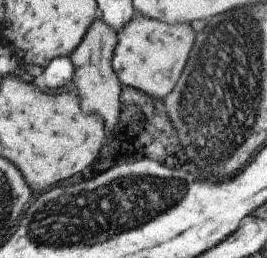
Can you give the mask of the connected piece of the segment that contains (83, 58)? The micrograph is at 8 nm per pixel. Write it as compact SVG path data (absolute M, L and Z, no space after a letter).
M96 17L88 28L82 43L71 53L75 65L73 81L76 92L81 99L81 110L87 114L98 114L103 119L109 135L112 133L120 117L120 91L122 83L118 79L112 65L112 56L117 44L117 31L100 17Z

